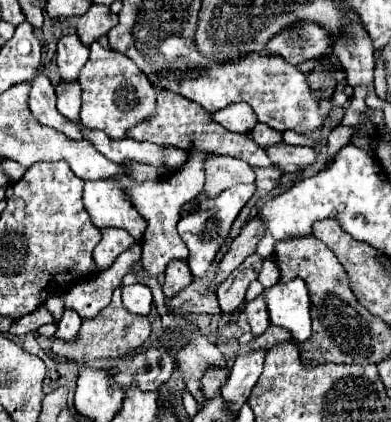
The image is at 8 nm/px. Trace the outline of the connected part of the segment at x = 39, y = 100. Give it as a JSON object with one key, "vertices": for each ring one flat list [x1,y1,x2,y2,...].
{"vertices":[[37,73,37,77,31,79,31,85,33,89,29,97,29,107,33,109,33,115,37,117,37,121,65,133,69,139,83,139,81,127,57,111,55,91,49,77,45,77,43,73]]}

